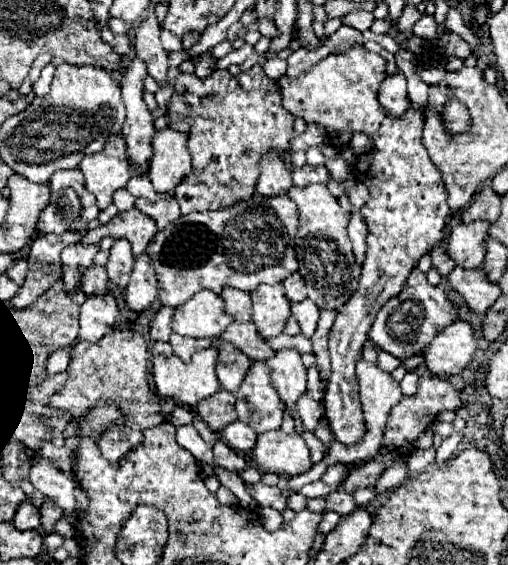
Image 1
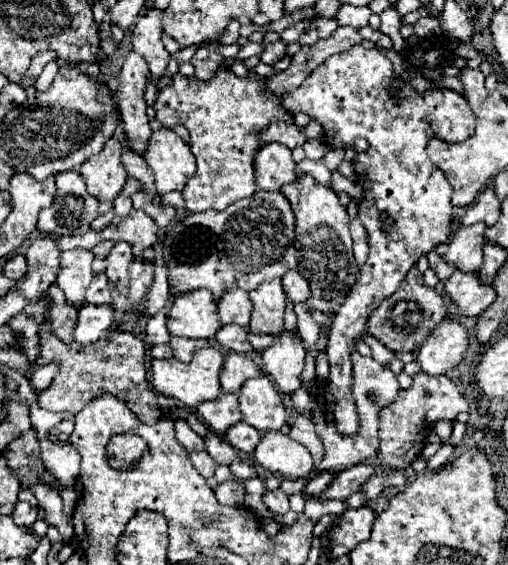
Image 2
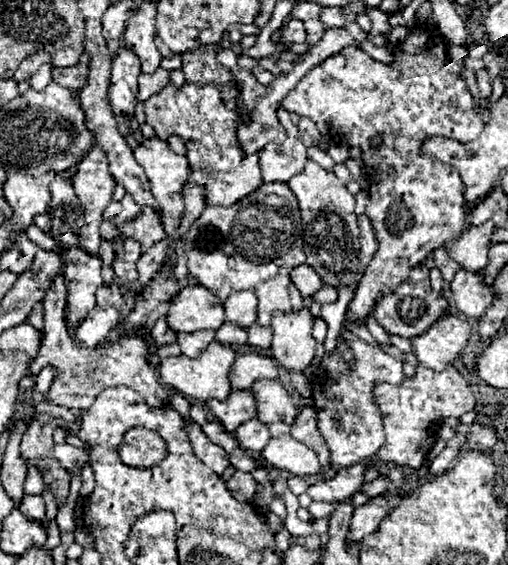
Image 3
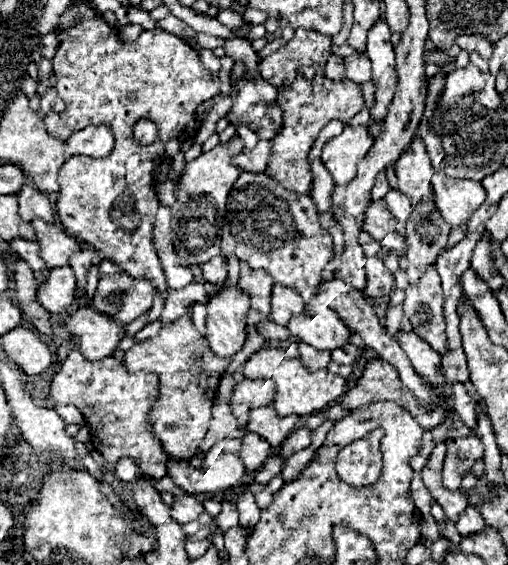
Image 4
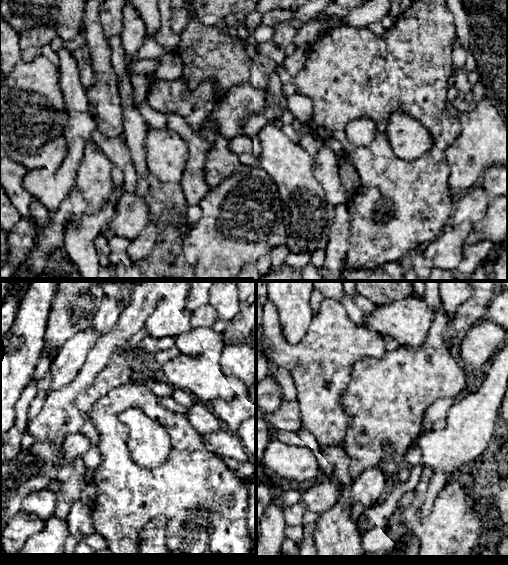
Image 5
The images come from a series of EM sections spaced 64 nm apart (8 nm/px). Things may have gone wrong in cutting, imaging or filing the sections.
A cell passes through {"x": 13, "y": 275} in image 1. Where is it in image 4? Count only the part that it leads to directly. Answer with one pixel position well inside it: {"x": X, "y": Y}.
{"x": 482, "y": 263}

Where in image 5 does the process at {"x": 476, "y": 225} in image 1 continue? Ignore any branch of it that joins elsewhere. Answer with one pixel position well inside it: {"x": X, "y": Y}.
{"x": 447, "y": 252}

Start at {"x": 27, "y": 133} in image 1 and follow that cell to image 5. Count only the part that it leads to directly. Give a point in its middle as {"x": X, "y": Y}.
{"x": 27, "y": 109}

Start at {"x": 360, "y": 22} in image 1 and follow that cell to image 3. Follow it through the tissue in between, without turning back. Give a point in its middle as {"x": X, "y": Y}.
{"x": 334, "y": 18}

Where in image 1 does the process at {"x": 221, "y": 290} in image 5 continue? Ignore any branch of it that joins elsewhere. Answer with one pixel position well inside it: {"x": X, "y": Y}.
{"x": 238, "y": 303}

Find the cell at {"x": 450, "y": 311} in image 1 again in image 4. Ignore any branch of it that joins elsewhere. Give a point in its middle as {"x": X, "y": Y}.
{"x": 116, "y": 296}

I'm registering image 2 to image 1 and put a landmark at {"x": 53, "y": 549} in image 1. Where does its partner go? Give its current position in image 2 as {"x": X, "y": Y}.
{"x": 53, "y": 549}

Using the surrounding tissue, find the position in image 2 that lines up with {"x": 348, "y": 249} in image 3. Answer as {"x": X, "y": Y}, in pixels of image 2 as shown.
{"x": 340, "y": 253}

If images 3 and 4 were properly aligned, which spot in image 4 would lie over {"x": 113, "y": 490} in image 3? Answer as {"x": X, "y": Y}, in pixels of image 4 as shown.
{"x": 393, "y": 505}

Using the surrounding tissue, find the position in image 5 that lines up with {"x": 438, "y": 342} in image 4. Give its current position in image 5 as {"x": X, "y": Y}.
{"x": 68, "y": 327}

